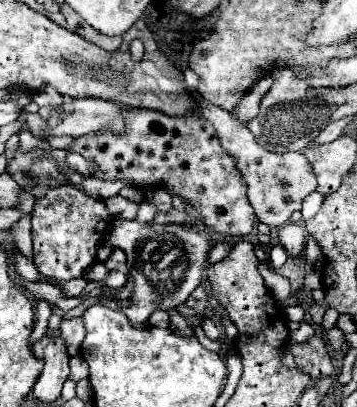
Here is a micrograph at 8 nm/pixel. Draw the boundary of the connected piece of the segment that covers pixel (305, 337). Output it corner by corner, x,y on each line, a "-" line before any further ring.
301,323
301,327
297,329
297,331
291,331
291,335
289,335
289,343
293,343
293,345
299,345
299,343
307,343
311,337
315,335
315,329
309,325
309,323

